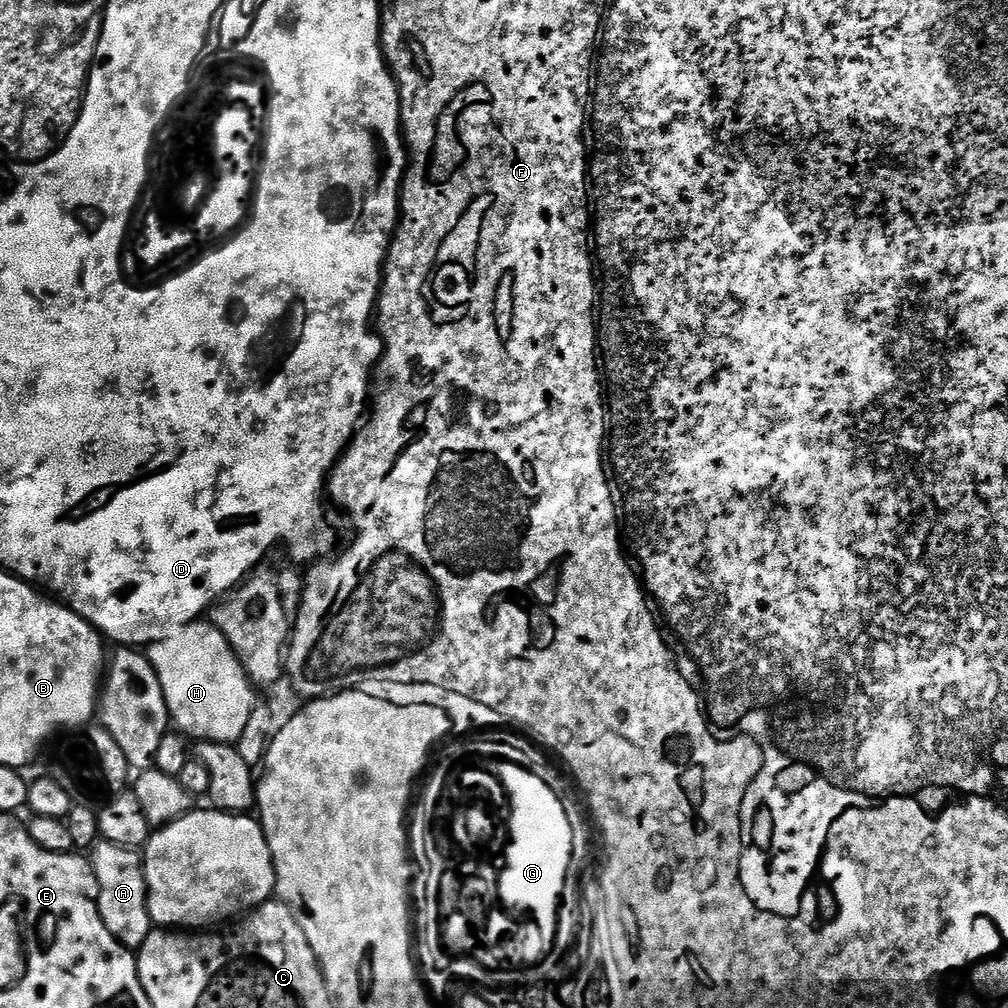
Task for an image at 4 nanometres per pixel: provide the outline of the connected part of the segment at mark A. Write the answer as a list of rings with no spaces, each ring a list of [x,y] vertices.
[[[100,838],[90,848],[90,859],[94,874],[98,878],[98,906],[106,930],[110,930],[110,934],[114,934],[114,938],[118,938],[118,942],[122,942],[128,948],[139,949],[140,944],[146,942],[146,938],[154,930],[148,913],[148,883],[144,877],[144,862],[141,853],[130,848],[114,846],[114,842]]]

